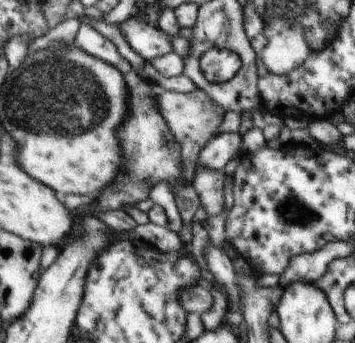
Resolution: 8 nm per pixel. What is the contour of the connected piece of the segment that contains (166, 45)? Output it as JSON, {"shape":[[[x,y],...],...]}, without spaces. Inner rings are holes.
{"shape":[[[129,18],[116,26],[132,51],[144,61],[172,53],[171,37],[156,25],[152,26],[144,21]]]}

